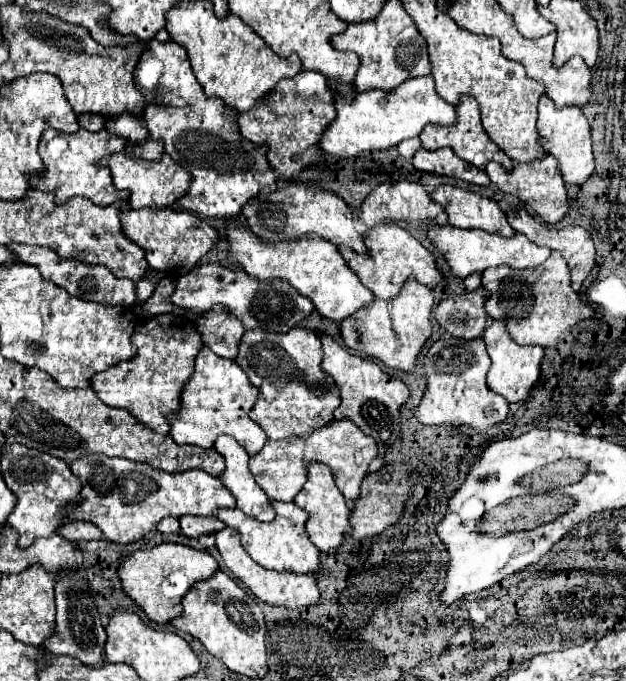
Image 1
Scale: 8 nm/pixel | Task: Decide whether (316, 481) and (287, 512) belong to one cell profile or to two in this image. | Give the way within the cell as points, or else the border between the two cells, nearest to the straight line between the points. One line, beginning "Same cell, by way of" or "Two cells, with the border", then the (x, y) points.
Two cells, with the border (293, 502), (309, 514), (308, 521), (306, 522), (306, 532), (309, 534), (310, 540), (317, 546), (317, 549), (320, 549), (322, 555)

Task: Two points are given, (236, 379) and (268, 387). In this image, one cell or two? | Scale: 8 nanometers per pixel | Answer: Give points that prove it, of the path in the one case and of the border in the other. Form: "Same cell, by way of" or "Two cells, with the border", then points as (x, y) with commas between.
Two cells, with the border (236, 361), (239, 367), (247, 374), (249, 381), (258, 389), (258, 399), (255, 406), (251, 409), (249, 417), (261, 426)

